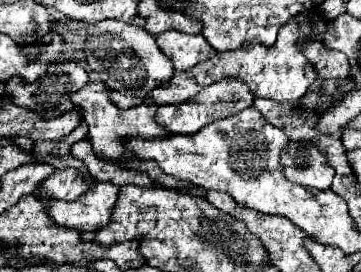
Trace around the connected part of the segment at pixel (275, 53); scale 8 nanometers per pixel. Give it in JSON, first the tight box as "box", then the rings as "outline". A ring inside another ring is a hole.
{"box":[151,19,317,105],"outline":[[[291,19],[287,25],[281,27],[277,41],[271,47],[261,47],[259,43],[245,45],[237,51],[219,51],[213,55],[213,59],[207,59],[205,63],[197,63],[193,71],[175,71],[173,79],[165,83],[165,87],[157,87],[151,91],[151,99],[157,105],[177,105],[189,101],[197,91],[203,91],[209,83],[217,83],[217,79],[241,79],[243,83],[253,89],[253,95],[271,99],[277,103],[287,101],[299,101],[309,85],[317,79],[315,67],[305,59],[305,55],[297,47],[297,39],[301,31],[307,31],[307,23],[301,19],[301,25],[297,25],[295,19]]]}

